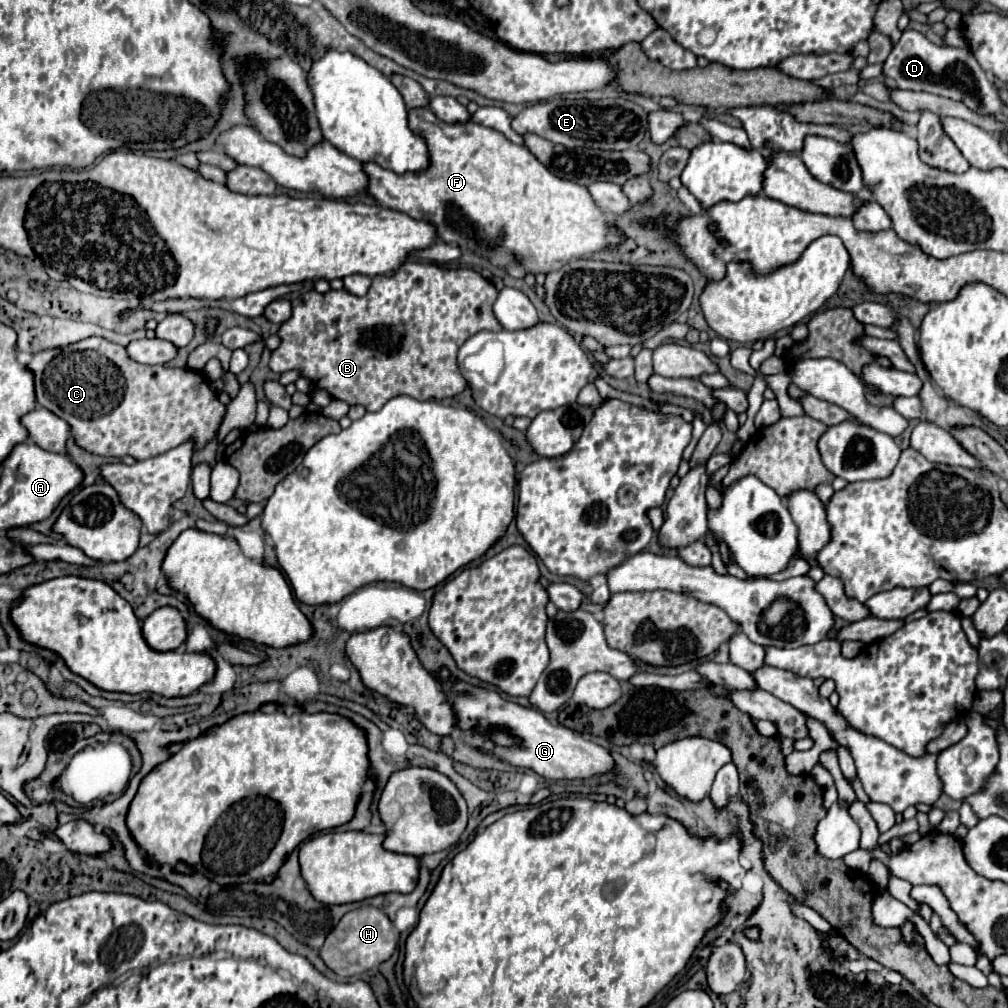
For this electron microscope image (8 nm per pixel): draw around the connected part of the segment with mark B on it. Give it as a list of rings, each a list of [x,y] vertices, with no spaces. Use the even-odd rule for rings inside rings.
[[[406,261],[390,277],[388,275],[376,275],[372,279],[370,291],[362,297],[352,295],[346,289],[328,291],[324,295],[316,293],[316,291],[308,291],[308,293],[296,297],[296,299],[292,299],[292,317],[286,323],[282,323],[282,327],[278,331],[278,335],[282,337],[282,343],[276,351],[272,351],[270,367],[276,373],[284,373],[284,371],[290,371],[290,369],[300,369],[304,377],[308,377],[320,389],[326,389],[330,395],[334,395],[334,399],[346,401],[348,405],[364,405],[366,411],[376,411],[384,403],[388,403],[392,397],[398,397],[398,395],[408,395],[408,397],[414,397],[418,401],[430,401],[430,399],[442,401],[444,397],[454,397],[468,387],[466,379],[462,377],[462,373],[458,369],[458,349],[460,349],[460,345],[464,345],[464,341],[468,341],[468,337],[476,335],[478,331],[502,329],[502,325],[496,321],[496,317],[492,313],[492,301],[496,301],[496,293],[498,293],[498,289],[474,269],[442,269],[434,263],[418,263],[418,261]]]

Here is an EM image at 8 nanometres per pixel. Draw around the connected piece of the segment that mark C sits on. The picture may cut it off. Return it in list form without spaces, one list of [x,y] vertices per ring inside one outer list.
[[[88,337],[60,349],[44,349],[36,353],[26,367],[34,373],[36,403],[64,419],[70,425],[76,445],[94,455],[132,455],[134,459],[148,459],[162,455],[184,441],[192,441],[196,445],[194,451],[198,451],[216,437],[226,413],[226,405],[220,401],[220,395],[212,391],[208,377],[202,371],[136,363],[128,359],[122,345],[104,337]]]

